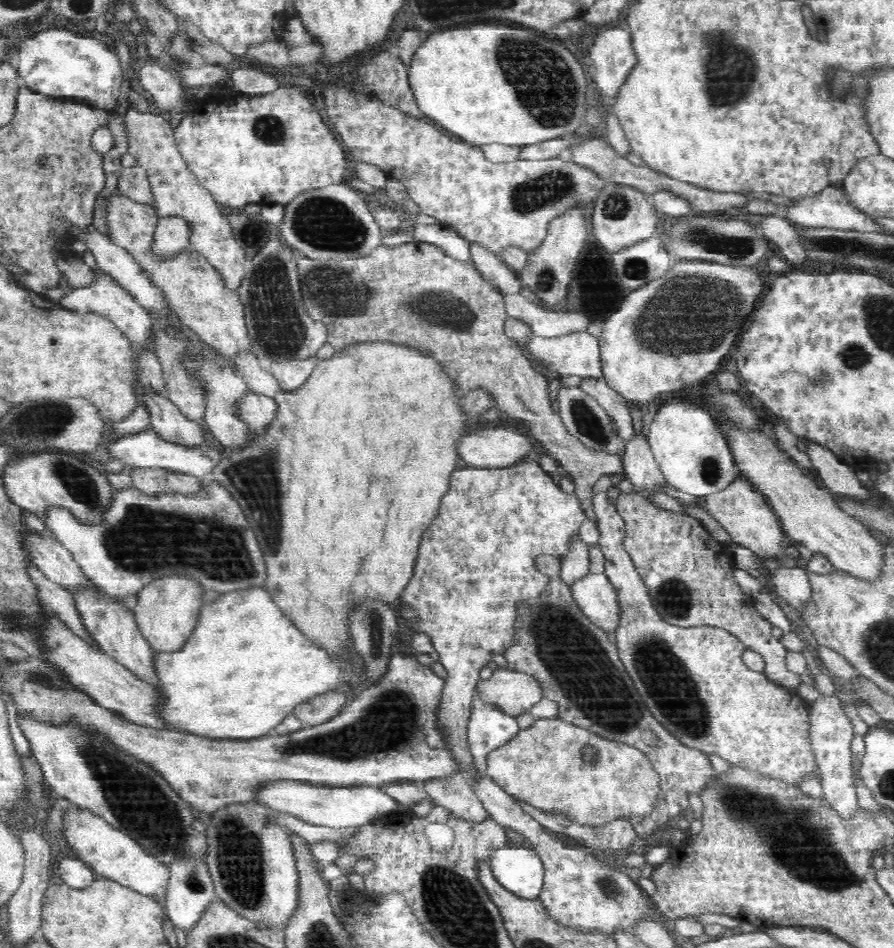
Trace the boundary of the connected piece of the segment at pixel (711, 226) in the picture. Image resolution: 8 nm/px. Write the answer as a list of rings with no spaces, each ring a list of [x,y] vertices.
[[[684,216],[678,218],[664,234],[666,250],[671,258],[680,260],[706,260],[706,262],[718,264],[730,264],[732,266],[756,266],[764,258],[770,256],[774,243],[762,234],[762,228],[758,232],[758,226],[752,226],[744,222],[742,218],[712,218],[712,216]]]

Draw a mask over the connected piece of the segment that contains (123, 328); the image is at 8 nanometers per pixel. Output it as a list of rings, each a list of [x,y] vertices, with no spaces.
[[[86,250],[81,259],[86,267],[92,269],[94,280],[88,284],[87,288],[82,288],[78,292],[72,292],[68,296],[64,296],[56,303],[59,308],[79,316],[100,316],[114,324],[128,340],[147,347],[147,343],[150,342],[150,338],[153,336],[150,312],[132,297],[132,293],[122,287],[120,282],[109,273],[109,270],[99,268],[95,256],[90,251]]]

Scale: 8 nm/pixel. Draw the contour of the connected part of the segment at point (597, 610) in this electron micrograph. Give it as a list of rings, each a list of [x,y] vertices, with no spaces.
[[[588,574],[572,583],[571,591],[581,611],[614,641],[622,617],[618,593],[611,580],[605,574]]]

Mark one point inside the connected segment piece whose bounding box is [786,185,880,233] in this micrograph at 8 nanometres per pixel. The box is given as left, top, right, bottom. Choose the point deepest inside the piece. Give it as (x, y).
(832, 209)

